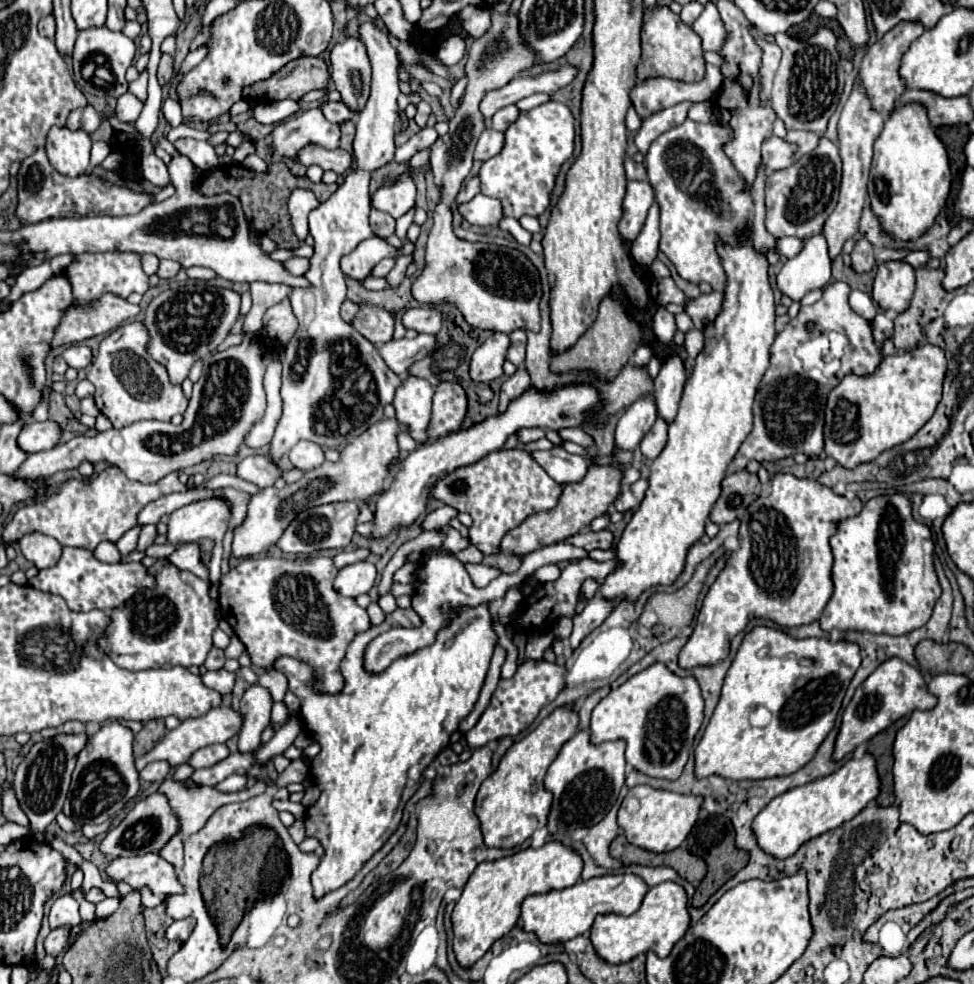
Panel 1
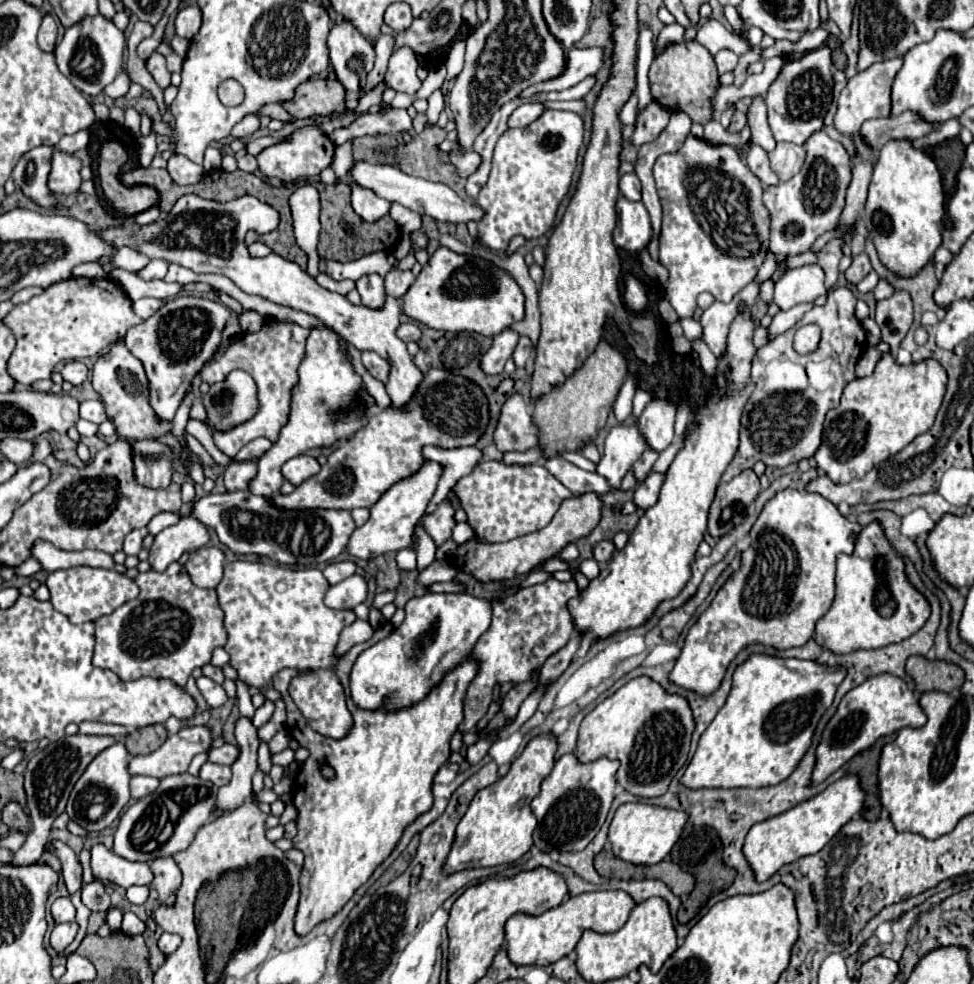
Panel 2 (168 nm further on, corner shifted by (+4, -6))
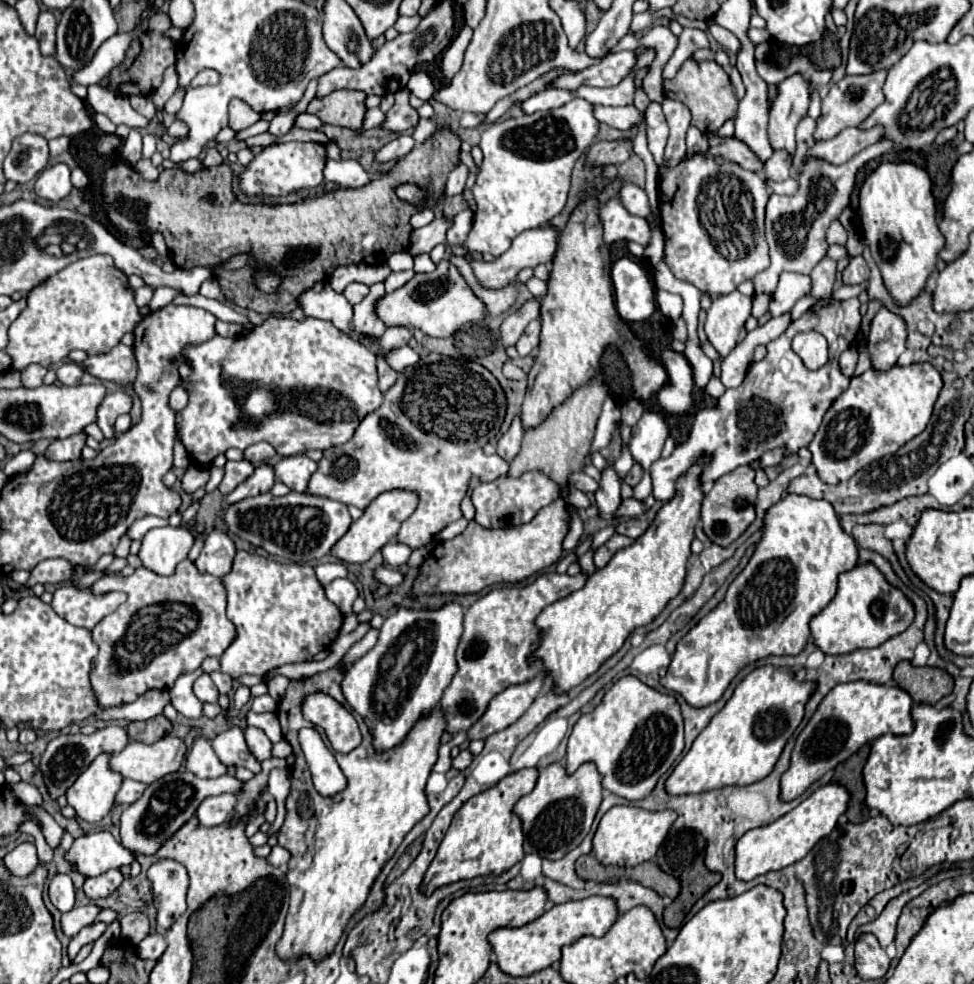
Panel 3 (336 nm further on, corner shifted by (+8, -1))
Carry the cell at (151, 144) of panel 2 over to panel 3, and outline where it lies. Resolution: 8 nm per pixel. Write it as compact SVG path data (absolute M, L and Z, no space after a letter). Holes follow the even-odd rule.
M141 159L141 161L135 165L135 169L137 169L147 181L157 181L157 177L159 177L159 169L151 165L151 159Z

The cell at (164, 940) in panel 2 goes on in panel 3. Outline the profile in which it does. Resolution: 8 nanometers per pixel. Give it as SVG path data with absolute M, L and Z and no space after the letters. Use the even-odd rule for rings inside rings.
M153 933L153 935L147 935L143 941L139 941L135 945L135 951L137 955L141 955L141 959L153 959L157 961L167 949L167 941L161 933Z

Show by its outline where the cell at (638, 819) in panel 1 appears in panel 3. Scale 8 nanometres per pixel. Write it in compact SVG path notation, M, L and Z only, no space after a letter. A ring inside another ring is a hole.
M613 807L609 809L603 819L599 821L599 827L593 837L593 855L599 859L601 865L623 865L623 867L635 867L643 861L649 861L655 857L659 845L663 843L671 823L675 821L675 811L647 811L639 807Z

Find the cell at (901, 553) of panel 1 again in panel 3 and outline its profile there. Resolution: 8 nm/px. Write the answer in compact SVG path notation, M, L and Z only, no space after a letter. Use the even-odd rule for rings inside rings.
M857 565L855 569L839 575L839 587L833 601L811 619L811 635L813 643L825 653L825 655L845 655L855 649L865 647L879 647L885 643L885 639L891 639L893 635L899 635L913 623L915 611L913 605L907 601L907 597L891 587L885 577L873 567Z

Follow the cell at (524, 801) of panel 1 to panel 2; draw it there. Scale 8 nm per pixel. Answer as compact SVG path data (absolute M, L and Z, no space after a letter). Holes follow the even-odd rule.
M551 732L531 738L523 754L513 760L509 772L491 786L477 792L457 826L455 844L443 868L445 874L459 872L465 868L507 864L521 858L533 846L533 830L537 826L537 820L531 810L531 800L539 794L541 782L553 770L555 752L557 738Z

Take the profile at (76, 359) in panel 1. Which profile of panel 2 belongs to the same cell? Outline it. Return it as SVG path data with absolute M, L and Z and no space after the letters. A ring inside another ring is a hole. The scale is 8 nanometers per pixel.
M69 360L61 368L63 380L71 382L73 386L79 386L87 378L87 374L89 374L89 370L87 370L87 366L81 360Z

